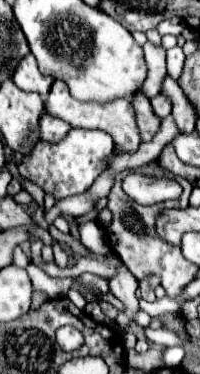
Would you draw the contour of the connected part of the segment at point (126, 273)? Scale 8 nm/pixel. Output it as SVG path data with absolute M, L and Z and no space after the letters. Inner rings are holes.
M114 261L116 265L116 275L110 279L110 293L120 299L124 305L130 305L130 317L134 311L138 311L138 299L134 291L138 289L138 279L130 273L130 269L122 261Z

